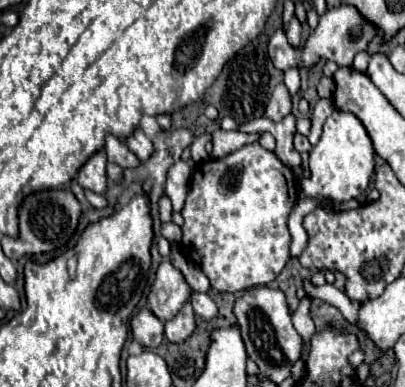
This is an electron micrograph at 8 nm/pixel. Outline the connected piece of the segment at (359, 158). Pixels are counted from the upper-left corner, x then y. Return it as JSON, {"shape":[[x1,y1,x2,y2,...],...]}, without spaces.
{"shape":[[334,110,324,126,318,144,310,150,310,178,300,182,300,198,322,196,332,202,346,202,360,196,374,174,374,146,364,124,352,114]]}

